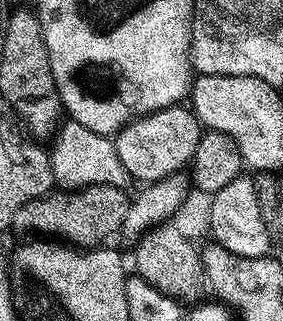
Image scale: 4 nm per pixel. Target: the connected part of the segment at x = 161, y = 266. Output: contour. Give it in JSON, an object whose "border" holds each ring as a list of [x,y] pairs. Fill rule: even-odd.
{"border":[[[165,221],[165,229],[154,226],[157,233],[145,231],[136,242],[135,269],[136,276],[151,283],[160,293],[188,303],[195,300],[202,287],[205,287],[205,265],[202,254],[198,253],[196,242],[184,235],[181,228],[171,221]]]}

